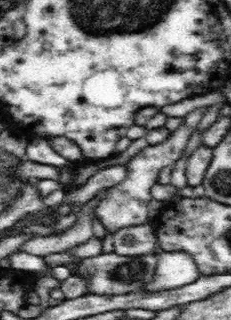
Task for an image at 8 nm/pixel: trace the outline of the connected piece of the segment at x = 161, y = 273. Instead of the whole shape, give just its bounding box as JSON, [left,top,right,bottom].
[135,250,201,293]

